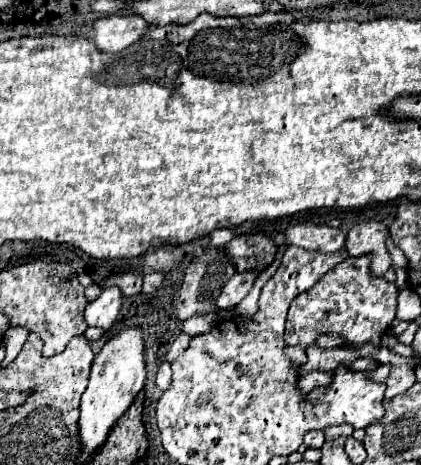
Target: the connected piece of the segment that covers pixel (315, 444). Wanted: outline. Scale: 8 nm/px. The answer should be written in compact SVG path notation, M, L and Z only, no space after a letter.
M310 430L304 438L304 442L310 446L310 448L322 448L324 444L324 430Z

